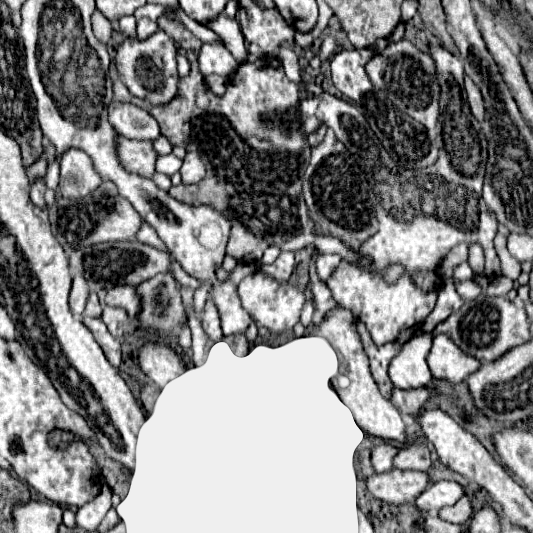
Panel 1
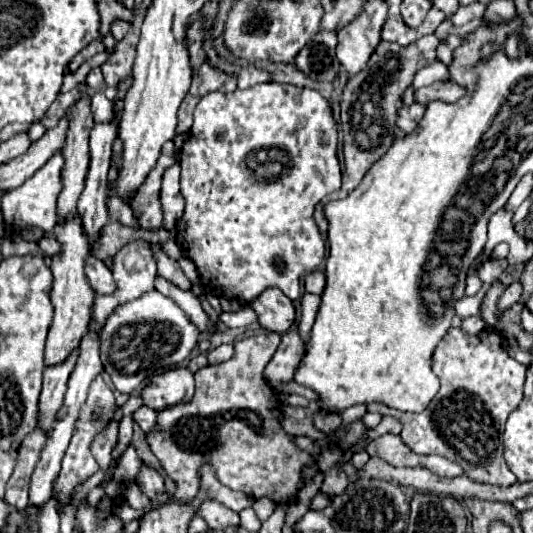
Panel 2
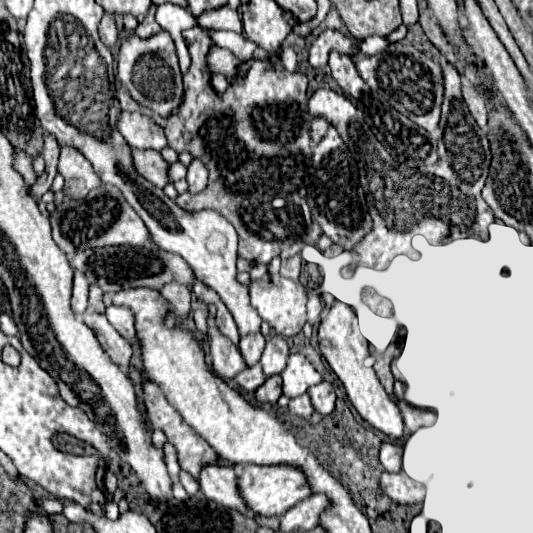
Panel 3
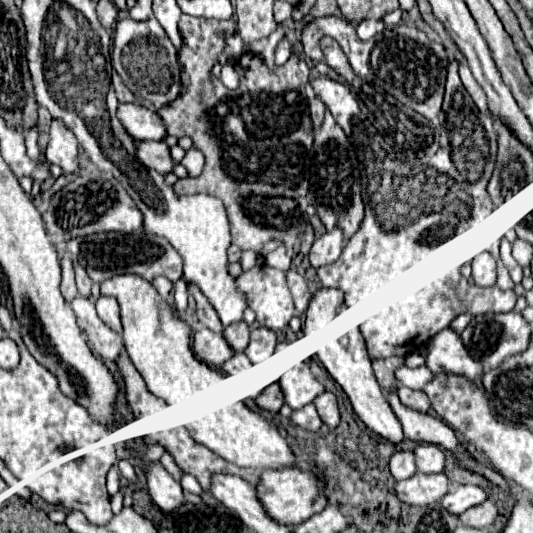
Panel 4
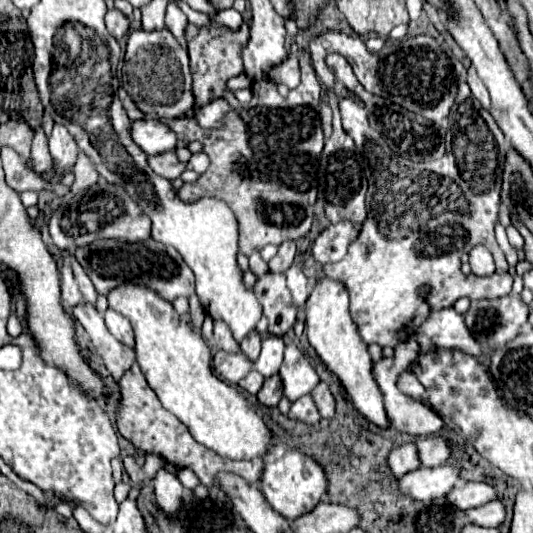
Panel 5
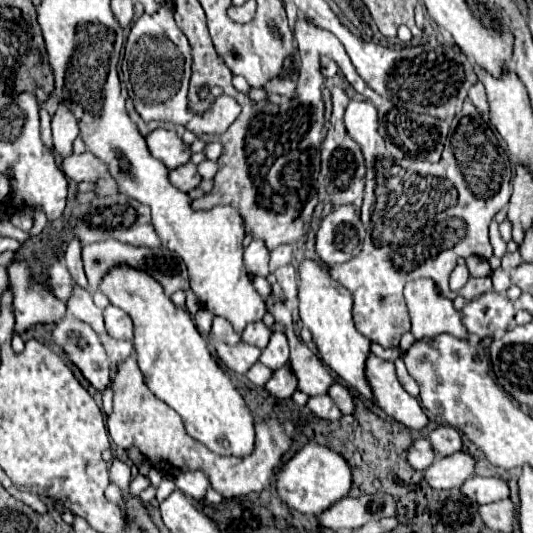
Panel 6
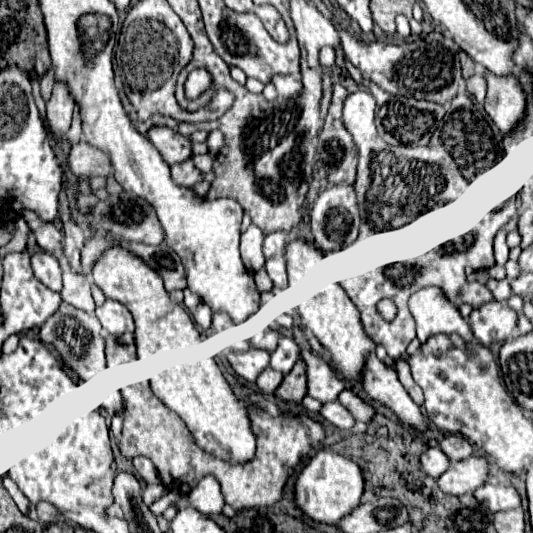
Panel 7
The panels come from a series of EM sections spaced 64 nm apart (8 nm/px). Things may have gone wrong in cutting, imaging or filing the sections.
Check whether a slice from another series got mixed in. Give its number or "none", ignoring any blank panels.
2

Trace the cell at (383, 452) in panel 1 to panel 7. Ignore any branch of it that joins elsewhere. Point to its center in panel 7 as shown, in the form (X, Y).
(435, 461)

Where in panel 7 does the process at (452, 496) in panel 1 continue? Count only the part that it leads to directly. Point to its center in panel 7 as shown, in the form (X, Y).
(499, 499)

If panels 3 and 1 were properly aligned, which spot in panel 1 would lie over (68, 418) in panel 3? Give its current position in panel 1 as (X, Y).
(67, 421)

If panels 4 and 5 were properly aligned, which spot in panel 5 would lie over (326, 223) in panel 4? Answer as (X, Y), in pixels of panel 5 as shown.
(331, 224)

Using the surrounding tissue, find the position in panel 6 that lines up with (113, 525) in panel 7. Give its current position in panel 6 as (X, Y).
(105, 511)

